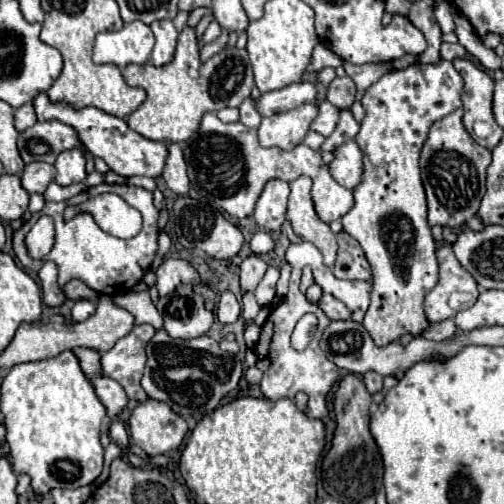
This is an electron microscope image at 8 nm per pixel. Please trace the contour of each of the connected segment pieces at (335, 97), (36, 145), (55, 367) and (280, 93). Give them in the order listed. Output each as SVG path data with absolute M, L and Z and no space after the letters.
M335 77L327 91L327 101L331 101L337 109L349 109L355 101L357 87L349 77Z
M57 119L37 121L33 127L19 133L17 145L25 163L45 161L53 165L57 155L67 149L87 151L83 143L79 143L79 135L75 135L75 129L71 125L59 123Z
M63 351L51 359L15 365L1 385L1 413L7 429L5 439L9 443L13 469L31 477L31 489L37 497L45 497L53 489L77 489L91 485L101 475L103 447L99 441L99 429L107 413L71 351Z
M301 81L301 83L293 83L293 85L287 85L283 89L277 89L277 91L269 91L269 93L263 93L255 107L261 115L275 115L275 113L283 113L283 111L289 111L289 109L295 109L303 103L311 103L315 101L315 83L309 83L309 81Z

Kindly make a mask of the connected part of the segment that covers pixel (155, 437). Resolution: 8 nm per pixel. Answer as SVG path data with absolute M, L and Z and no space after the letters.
M147 399L133 409L129 429L133 443L149 457L179 449L187 435L185 419L173 413L167 403L155 399Z

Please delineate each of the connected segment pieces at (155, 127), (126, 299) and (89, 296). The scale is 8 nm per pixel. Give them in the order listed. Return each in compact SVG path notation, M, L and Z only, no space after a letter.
M185 27L179 35L179 43L177 43L177 53L173 57L171 63L163 65L163 67L153 67L151 63L147 65L127 65L123 69L123 79L133 85L133 87L143 87L147 91L147 99L143 105L137 107L137 111L133 111L127 117L127 125L137 131L139 135L153 139L153 141L163 141L163 143L181 143L187 141L201 125L201 117L207 111L219 111L223 107L239 107L253 89L253 71L251 71L251 63L249 63L249 55L245 49L223 49L223 53L215 55L209 59L209 63L201 63L199 59L199 45L195 39L195 29Z
M149 290L141 291L141 293L129 291L129 293L125 293L125 295L117 295L113 303L115 303L117 307L127 309L129 313L133 313L137 325L149 323L149 325L155 327L155 331L161 331L161 329L163 329L163 317L161 317L159 311L153 307Z
M71 279L71 281L63 287L63 291L65 291L67 299L73 299L73 301L87 299L87 301L95 303L95 299L97 299L97 293L95 293L93 289L89 289L89 287L87 287L83 281L79 281L79 279Z

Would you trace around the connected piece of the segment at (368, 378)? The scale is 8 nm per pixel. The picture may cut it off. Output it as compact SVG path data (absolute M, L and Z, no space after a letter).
M375 371L365 373L363 375L363 383L365 383L365 387L367 387L367 391L371 395L375 395L375 393L379 393L383 389L383 377L379 373L375 373Z

